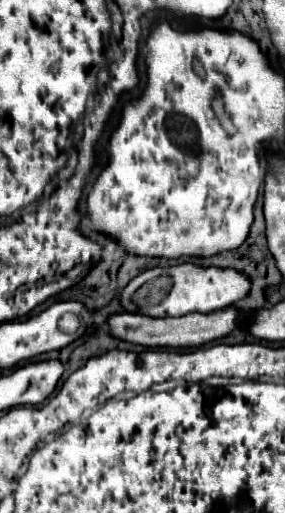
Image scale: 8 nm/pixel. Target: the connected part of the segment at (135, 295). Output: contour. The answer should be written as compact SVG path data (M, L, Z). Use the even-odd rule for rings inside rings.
M194 264L152 268L132 278L126 288L120 292L120 304L126 312L144 314L150 318L168 318L168 316L186 316L190 312L214 312L230 306L232 302L244 298L250 290L250 280L232 270L220 268L200 268Z

